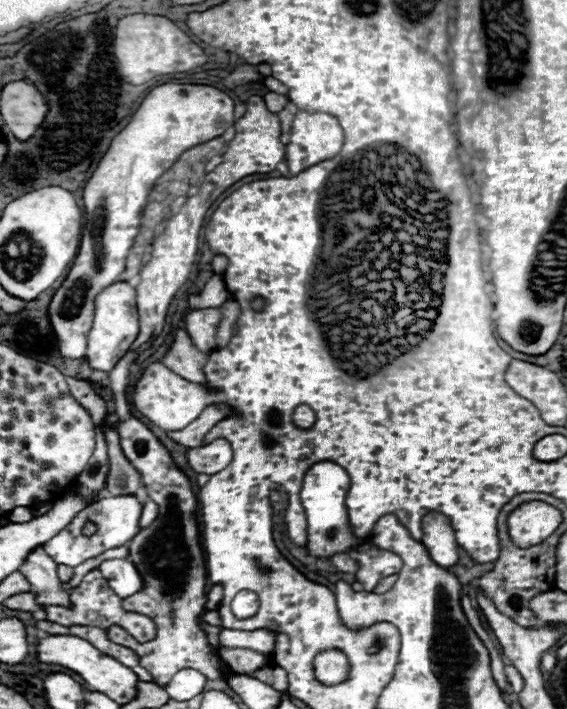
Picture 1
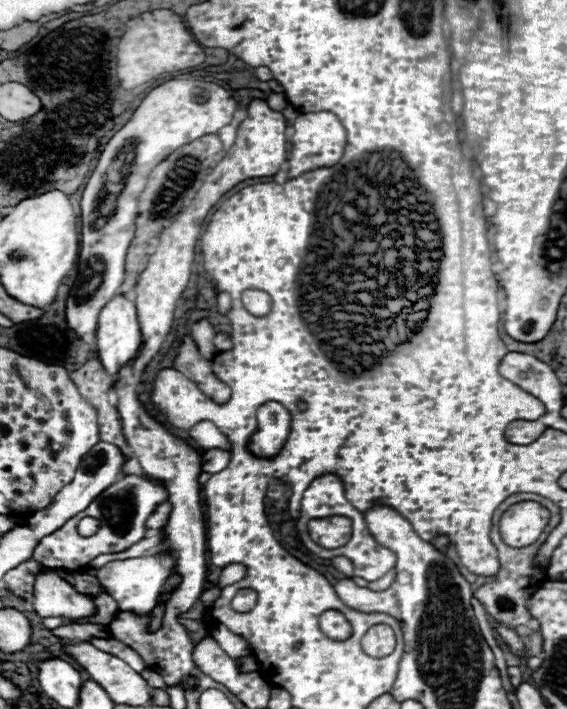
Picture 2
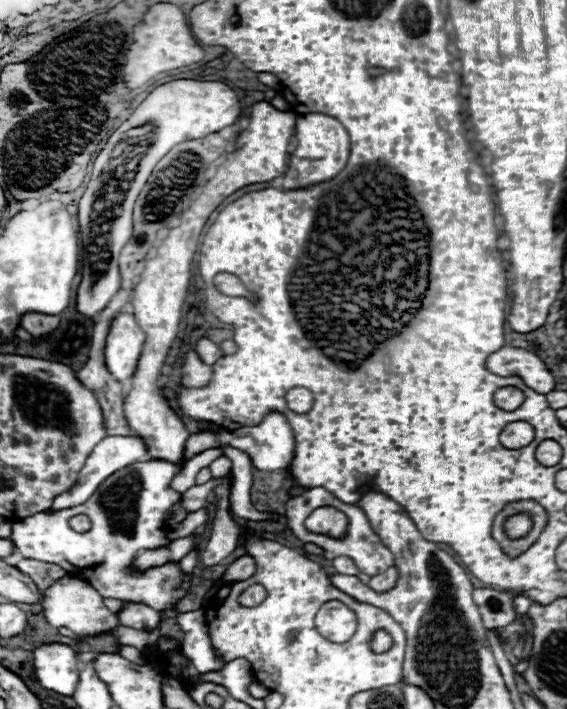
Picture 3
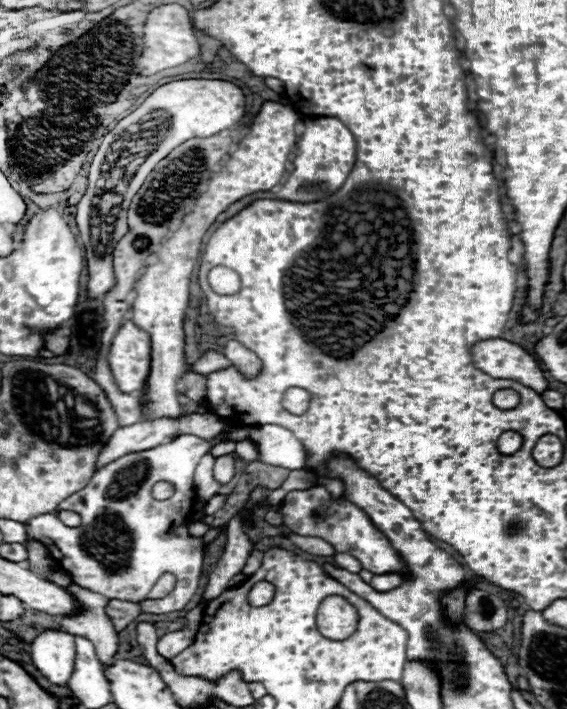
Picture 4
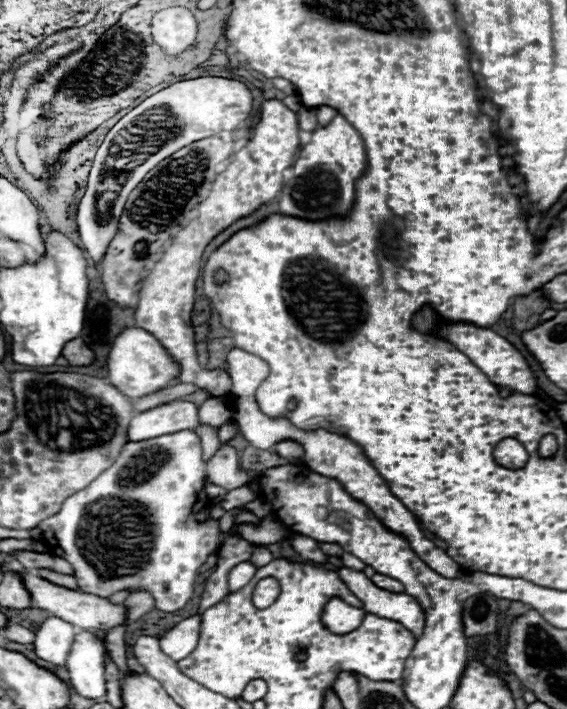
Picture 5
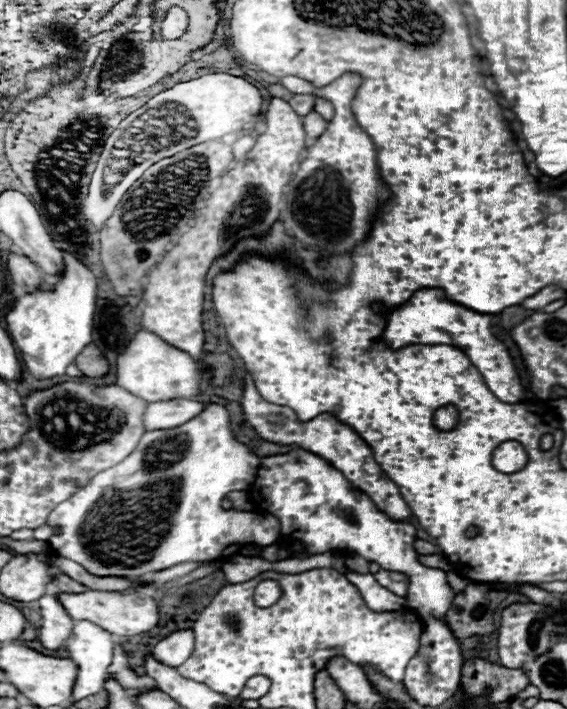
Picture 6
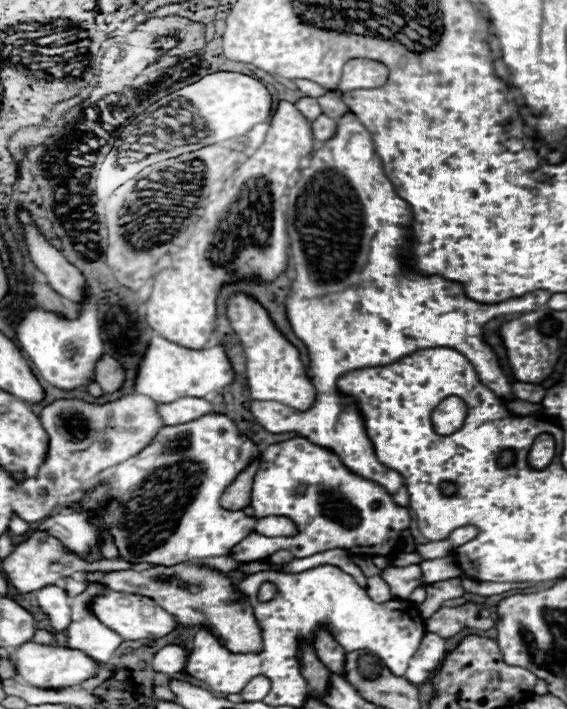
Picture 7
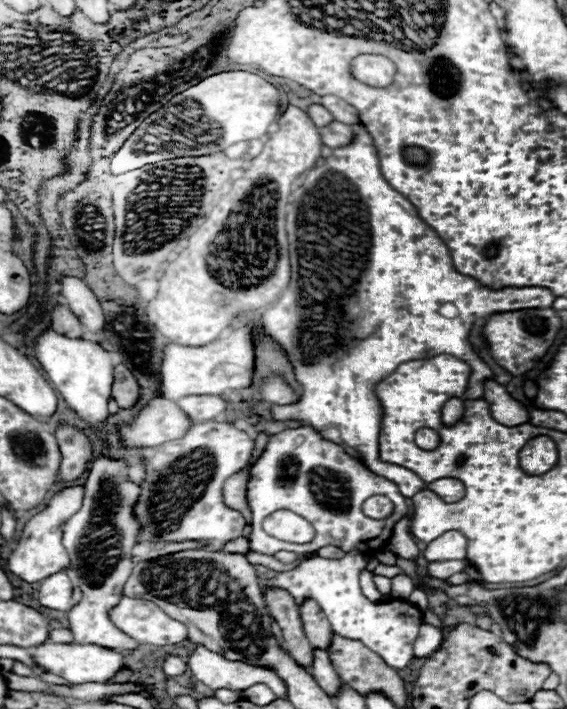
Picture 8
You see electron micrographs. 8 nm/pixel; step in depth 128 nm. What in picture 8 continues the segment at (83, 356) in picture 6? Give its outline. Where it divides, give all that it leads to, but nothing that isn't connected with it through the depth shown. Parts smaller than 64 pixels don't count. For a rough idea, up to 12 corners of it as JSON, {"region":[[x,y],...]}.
{"region":[[114,368],[114,400],[120,408],[134,408],[140,386],[134,374]]}

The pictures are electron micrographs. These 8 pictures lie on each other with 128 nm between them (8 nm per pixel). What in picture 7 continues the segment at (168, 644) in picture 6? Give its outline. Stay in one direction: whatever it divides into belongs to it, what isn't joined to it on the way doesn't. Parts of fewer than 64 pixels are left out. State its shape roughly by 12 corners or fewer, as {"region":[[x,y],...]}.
{"region":[[164,646],[152,664],[156,672],[170,675],[186,664],[184,648]]}

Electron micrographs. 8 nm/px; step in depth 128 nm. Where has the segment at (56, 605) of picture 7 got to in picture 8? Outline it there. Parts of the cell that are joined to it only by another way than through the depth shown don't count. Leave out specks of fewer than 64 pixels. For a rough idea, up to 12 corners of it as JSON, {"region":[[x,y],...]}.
{"region":[[60,570],[40,586],[40,604],[70,610],[72,580]]}

